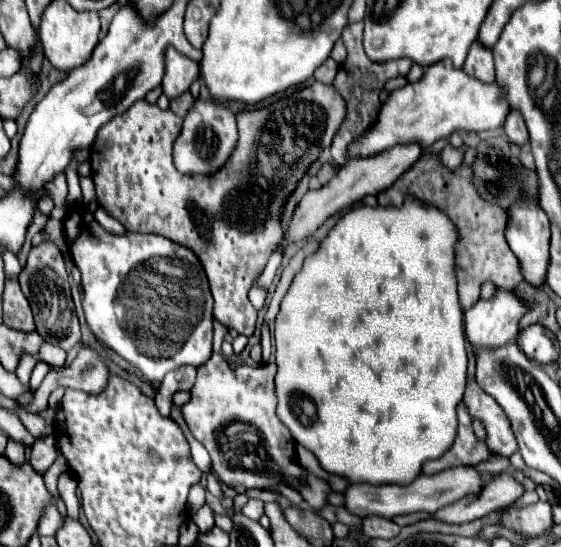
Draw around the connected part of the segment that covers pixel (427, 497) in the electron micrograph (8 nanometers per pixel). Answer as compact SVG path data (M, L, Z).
M459 466L459 468L449 468L445 472L427 476L421 474L417 476L411 484L405 486L369 486L369 484L351 484L343 496L345 496L345 508L359 516L359 518L367 518L367 516L383 516L383 518L395 518L399 514L411 514L411 512L437 512L439 508L453 504L455 500L467 496L467 494L475 494L479 492L479 488L483 488L485 478L473 472L473 466Z

